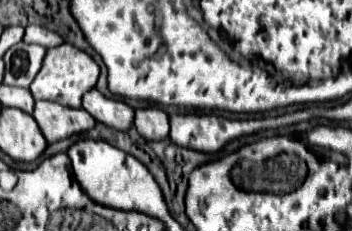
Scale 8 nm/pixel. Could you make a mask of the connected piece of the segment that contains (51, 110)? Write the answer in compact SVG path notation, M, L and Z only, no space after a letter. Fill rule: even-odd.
M36 101L34 119L48 143L90 131L96 125L94 117L90 117L84 109L70 109L54 101Z

